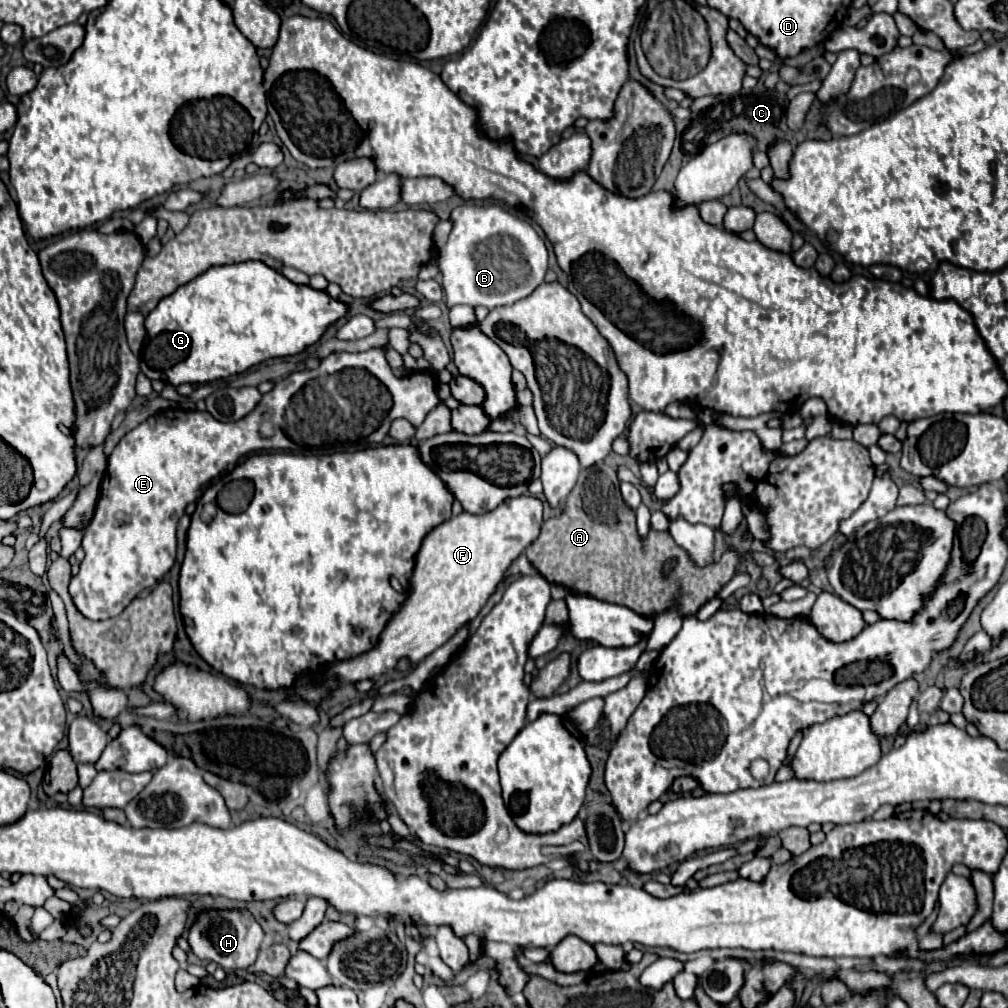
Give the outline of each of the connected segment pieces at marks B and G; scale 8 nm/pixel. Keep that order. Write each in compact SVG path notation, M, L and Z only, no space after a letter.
M458 206L450 220L454 228L448 242L440 250L442 288L448 308L456 304L468 306L508 306L530 296L542 282L548 270L548 250L530 222L514 216L504 206Z
M262 262L214 266L202 276L190 280L190 284L180 286L174 294L166 296L158 304L158 308L154 308L154 312L146 316L146 340L140 354L140 371L150 380L166 380L172 386L184 382L204 384L228 378L268 358L282 358L304 352L308 346L316 344L326 328L332 326L346 312L348 304L328 296L324 290L294 284Z

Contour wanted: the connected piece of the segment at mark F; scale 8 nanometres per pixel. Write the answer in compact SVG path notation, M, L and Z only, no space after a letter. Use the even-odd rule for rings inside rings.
M516 496L516 498L506 498L492 512L478 514L478 516L470 514L470 512L462 512L462 514L452 516L450 520L442 522L422 542L422 548L416 556L416 568L414 568L414 576L412 576L412 584L410 584L406 604L402 606L402 610L398 614L394 614L390 618L388 626L384 628L384 632L380 636L380 644L376 648L372 648L370 652L356 656L354 660L330 664L320 674L322 676L320 684L312 684L308 678L300 678L298 686L292 692L304 696L310 704L314 704L314 702L320 702L324 698L328 688L338 686L338 680L342 684L352 684L352 682L358 682L358 680L376 678L376 676L384 674L388 668L394 668L398 658L402 658L402 656L406 656L412 664L418 664L420 660L424 660L428 654L432 654L444 642L448 642L462 626L468 626L478 616L478 612L484 608L488 598L496 592L498 584L504 580L504 574L508 572L510 564L538 538L540 526L544 522L542 512L544 512L544 504L538 498Z

